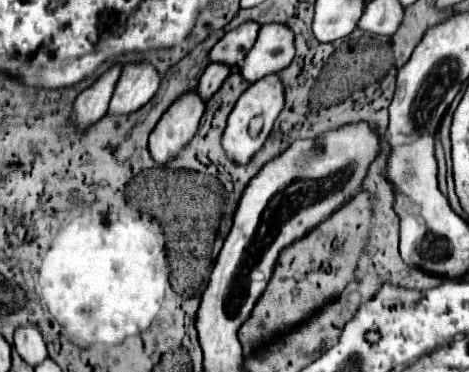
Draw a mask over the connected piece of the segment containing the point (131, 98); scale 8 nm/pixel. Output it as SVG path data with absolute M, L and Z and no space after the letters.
M148 61L128 63L122 69L120 81L116 83L108 113L116 115L134 113L154 97L158 85L160 85L160 75Z

